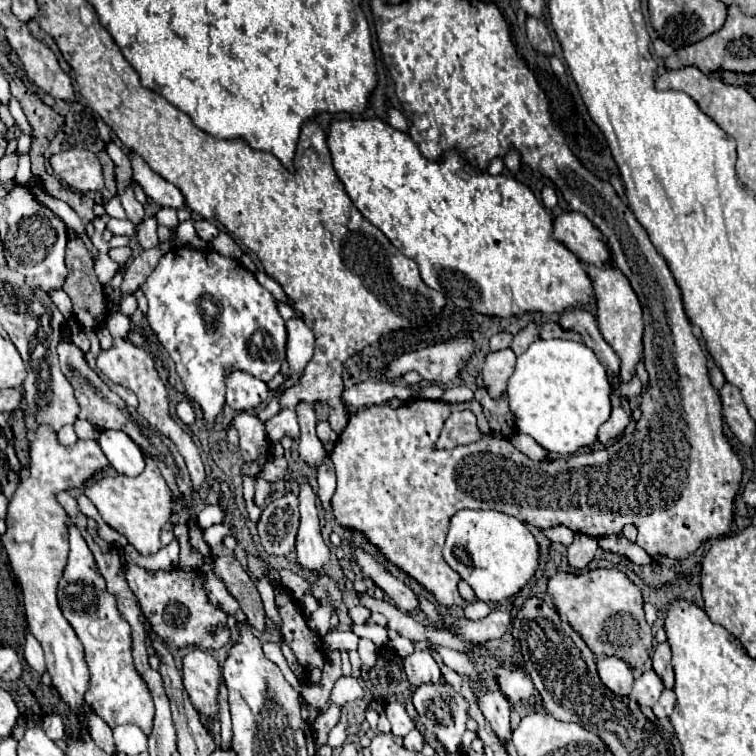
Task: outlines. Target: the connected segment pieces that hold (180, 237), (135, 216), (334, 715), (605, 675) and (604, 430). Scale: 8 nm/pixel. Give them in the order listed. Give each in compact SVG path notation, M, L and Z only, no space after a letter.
M185 221L175 231L175 245L177 247L189 247L189 249L207 249L207 243L195 233L193 221Z
M129 183L129 185L127 185L127 189L119 193L119 199L121 199L121 205L123 205L123 209L125 209L125 213L127 213L129 221L131 221L133 225L139 225L139 223L143 221L145 211L143 211L143 205L135 199L133 183Z
M329 705L327 711L321 713L315 719L315 723L311 725L313 727L313 737L315 737L315 747L321 747L321 745L327 743L327 735L337 725L339 717L341 717L341 709L337 705Z
M619 657L597 659L597 673L607 689L615 695L629 695L633 689L633 673L631 667Z
M613 405L613 411L611 411L609 421L603 427L599 428L598 440L607 443L609 439L615 439L617 435L623 433L623 429L627 427L629 421L631 421L629 413L625 413L621 405Z

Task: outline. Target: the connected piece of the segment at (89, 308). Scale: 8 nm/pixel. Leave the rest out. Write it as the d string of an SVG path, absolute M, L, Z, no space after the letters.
M73 239L73 241L67 243L67 257L65 257L65 263L67 263L67 271L69 271L69 275L67 275L67 279L65 279L63 291L71 297L71 303L73 303L73 315L75 315L75 319L77 319L77 323L81 325L83 333L85 333L85 335L89 337L89 341L91 341L91 349L85 353L85 361L87 361L89 367L91 367L93 371L96 371L99 374L99 377L107 383L107 387L109 387L111 391L115 391L115 393L117 393L127 405L135 407L135 405L137 405L137 397L135 397L135 393L129 391L129 389L125 389L125 387L115 385L113 381L109 381L107 377L101 375L96 367L96 359L102 349L95 331L97 331L97 327L107 319L107 315L109 315L109 307L107 307L105 293L103 293L103 285L97 281L97 275L95 275L95 271L93 271L93 257L91 257L91 253L87 251L87 247L85 247L85 243L83 243L81 239Z

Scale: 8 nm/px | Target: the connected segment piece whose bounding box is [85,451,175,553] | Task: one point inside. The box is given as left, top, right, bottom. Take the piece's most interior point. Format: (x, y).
(143, 505)

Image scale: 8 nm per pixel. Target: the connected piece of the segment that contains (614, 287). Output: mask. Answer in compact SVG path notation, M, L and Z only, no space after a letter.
M587 265L587 273L593 281L595 287L595 297L597 297L597 323L601 329L601 335L605 341L615 349L615 353L621 359L621 379L627 381L633 373L635 367L643 355L643 311L641 303L629 283L629 279L617 269L617 267L597 267L597 265Z

